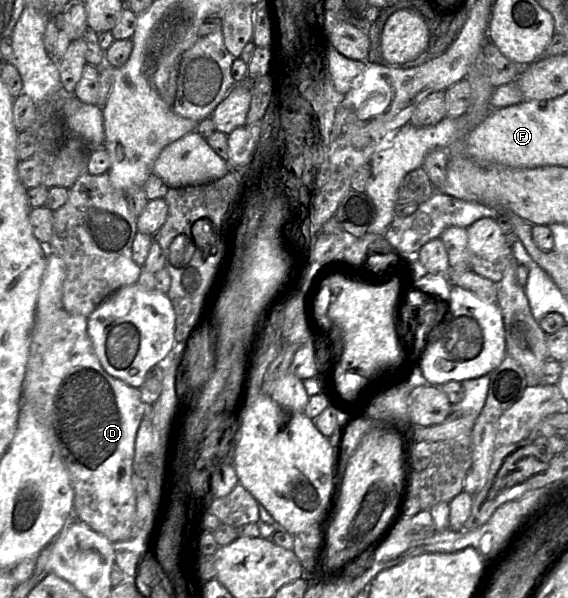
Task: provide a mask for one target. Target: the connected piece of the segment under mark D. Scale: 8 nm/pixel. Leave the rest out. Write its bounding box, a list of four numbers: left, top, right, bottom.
[39,310,146,543]

